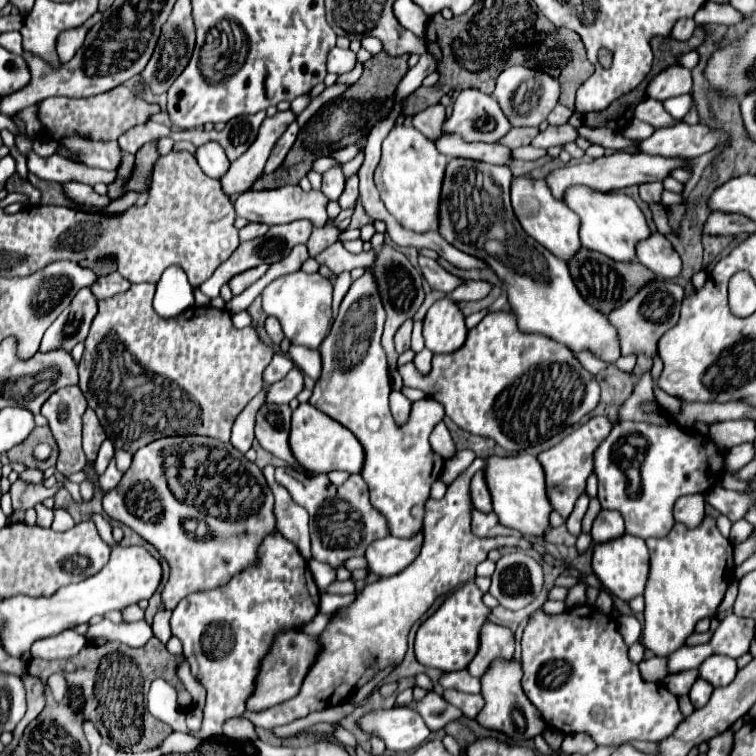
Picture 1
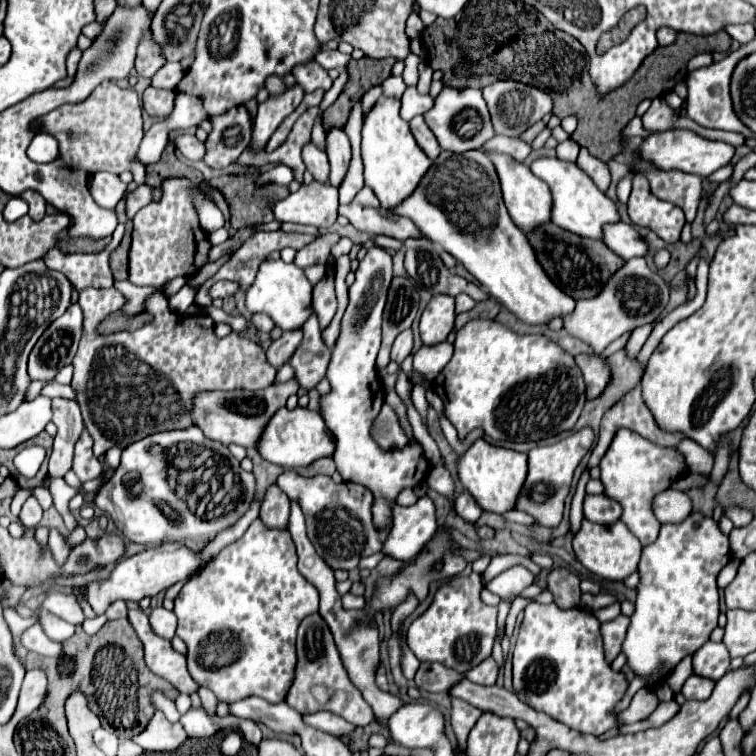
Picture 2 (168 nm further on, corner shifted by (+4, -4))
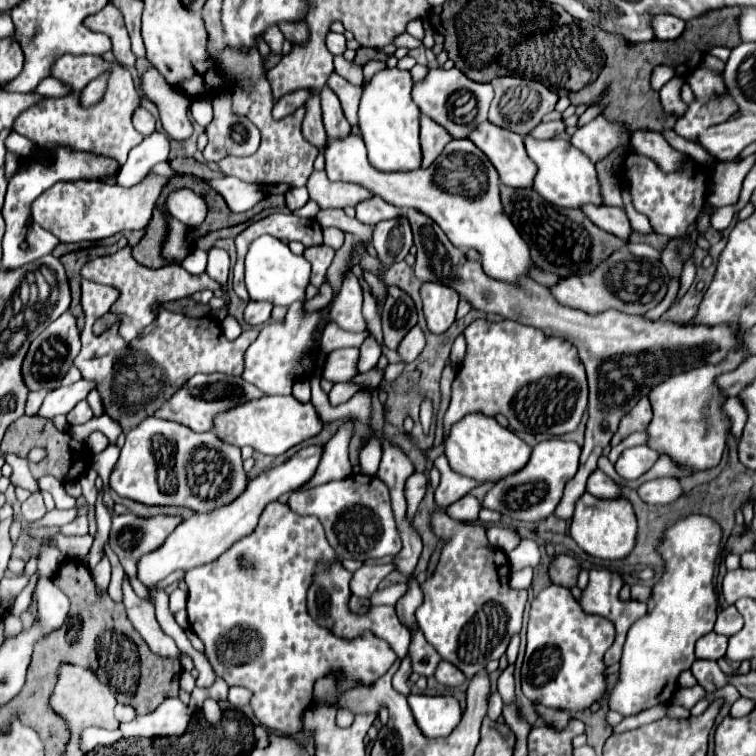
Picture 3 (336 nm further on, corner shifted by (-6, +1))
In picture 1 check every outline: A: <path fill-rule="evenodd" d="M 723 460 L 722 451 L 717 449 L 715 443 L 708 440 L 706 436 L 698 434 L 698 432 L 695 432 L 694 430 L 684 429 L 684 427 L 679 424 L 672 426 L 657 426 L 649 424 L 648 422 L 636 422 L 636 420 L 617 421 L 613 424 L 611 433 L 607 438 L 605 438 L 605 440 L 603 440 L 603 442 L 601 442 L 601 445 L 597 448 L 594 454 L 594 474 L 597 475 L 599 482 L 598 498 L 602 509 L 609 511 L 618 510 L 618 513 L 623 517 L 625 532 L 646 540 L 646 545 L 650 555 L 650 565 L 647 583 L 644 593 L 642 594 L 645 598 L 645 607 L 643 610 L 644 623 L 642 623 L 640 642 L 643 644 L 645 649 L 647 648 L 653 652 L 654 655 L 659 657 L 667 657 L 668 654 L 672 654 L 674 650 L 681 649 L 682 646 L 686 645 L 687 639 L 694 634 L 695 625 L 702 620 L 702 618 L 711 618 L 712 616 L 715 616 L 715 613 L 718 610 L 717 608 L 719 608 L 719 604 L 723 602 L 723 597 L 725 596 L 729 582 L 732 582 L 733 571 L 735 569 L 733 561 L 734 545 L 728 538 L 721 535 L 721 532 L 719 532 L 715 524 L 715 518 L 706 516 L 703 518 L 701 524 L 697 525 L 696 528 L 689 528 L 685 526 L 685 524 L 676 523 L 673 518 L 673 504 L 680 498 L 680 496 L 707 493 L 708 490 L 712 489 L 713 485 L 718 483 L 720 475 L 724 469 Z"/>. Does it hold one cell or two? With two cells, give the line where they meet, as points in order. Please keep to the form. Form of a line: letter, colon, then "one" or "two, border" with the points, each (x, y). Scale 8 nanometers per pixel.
A: two, border (676, 523), (662, 537), (650, 537), (646, 541)

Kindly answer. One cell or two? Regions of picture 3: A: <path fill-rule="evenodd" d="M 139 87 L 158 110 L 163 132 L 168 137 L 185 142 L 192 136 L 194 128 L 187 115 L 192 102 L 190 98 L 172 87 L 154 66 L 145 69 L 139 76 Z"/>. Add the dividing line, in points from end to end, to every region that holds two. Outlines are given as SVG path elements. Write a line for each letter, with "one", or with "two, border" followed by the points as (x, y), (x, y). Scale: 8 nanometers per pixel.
A: one

